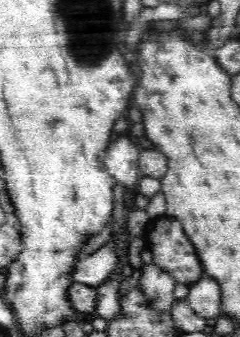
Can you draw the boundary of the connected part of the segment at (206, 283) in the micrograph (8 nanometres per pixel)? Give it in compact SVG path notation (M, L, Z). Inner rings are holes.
M202 279L202 283L196 283L189 287L187 297L188 307L193 309L196 317L202 319L217 319L220 314L220 291L218 285L210 279Z

